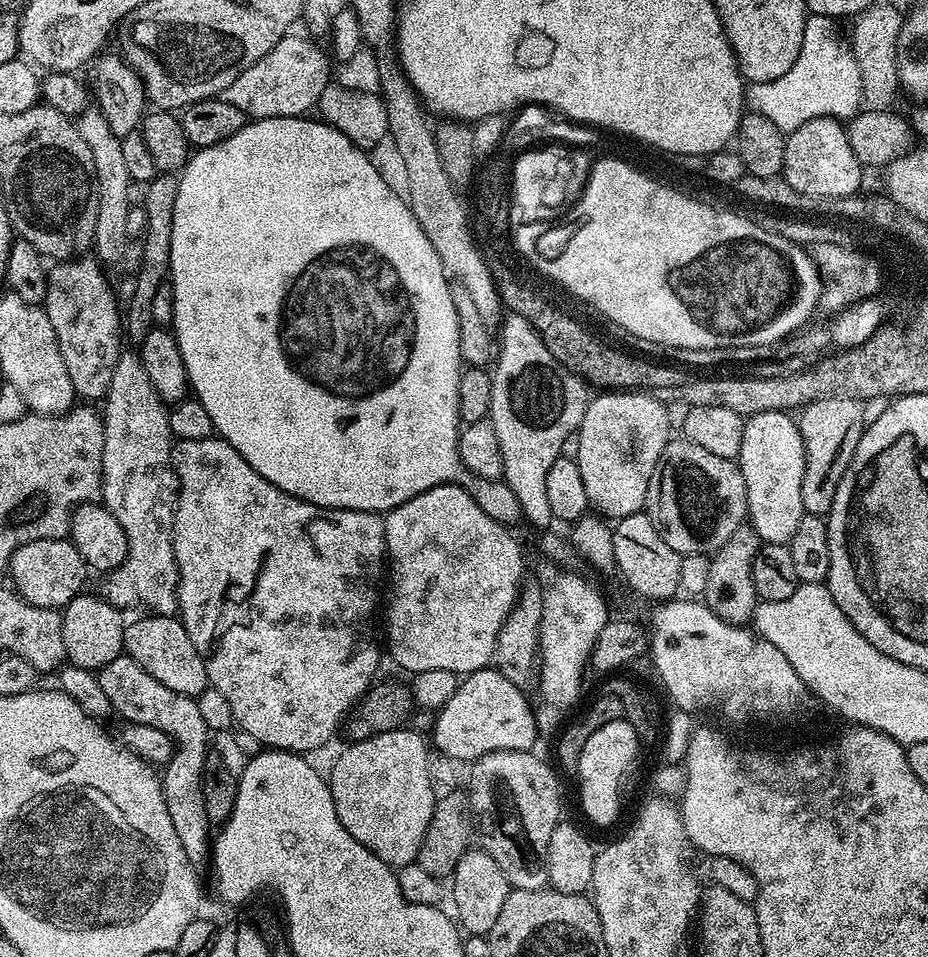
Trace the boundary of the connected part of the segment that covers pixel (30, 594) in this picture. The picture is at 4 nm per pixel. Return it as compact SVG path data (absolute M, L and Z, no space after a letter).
M57 538L55 540L39 540L38 542L26 542L26 546L17 546L12 555L12 561L8 563L8 576L11 587L26 602L43 608L62 610L76 596L81 595L84 579L90 576L90 569L85 564L82 554L72 545L71 539Z

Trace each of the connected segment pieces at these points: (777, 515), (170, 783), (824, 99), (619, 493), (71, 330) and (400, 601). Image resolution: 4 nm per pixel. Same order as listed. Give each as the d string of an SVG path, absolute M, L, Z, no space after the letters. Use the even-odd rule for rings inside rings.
M787 411L763 412L747 417L738 467L746 482L747 523L765 544L787 544L806 515L802 506L804 443L800 425Z
M127 654L114 658L114 662L99 669L98 679L102 686L102 694L106 694L113 713L121 712L125 716L123 719L133 724L154 726L178 745L180 773L177 774L176 780L164 778L160 781L166 802L166 814L170 814L174 834L178 834L178 842L182 842L182 850L186 850L186 858L190 858L193 866L207 865L212 851L214 828L208 818L200 783L204 773L204 763L210 755L208 748L210 733L206 722L202 722L195 699L170 690L170 686L162 686L158 678L150 678L150 674L146 674L146 670L142 670L142 666L138 666L138 662L134 662L134 658L130 658Z
M809 15L802 34L802 50L798 58L794 58L794 66L790 66L782 78L774 78L774 82L749 83L747 107L770 118L770 122L786 134L798 130L798 126L806 126L811 120L847 122L861 111L863 92L858 62L849 41L840 37L836 24L833 17Z
M608 390L603 394L596 394L591 397L588 401L588 409L586 414L582 418L582 422L579 426L579 439L581 439L581 447L579 447L578 458L575 460L578 470L582 470L582 482L586 485L586 498L588 499L589 505L601 517L609 518L613 521L621 520L626 518L630 514L635 512L644 512L648 503L648 487L650 486L650 478L654 474L654 470L658 466L658 462L662 458L662 450L666 450L670 437L673 435L674 429L670 418L668 417L668 409L661 400L656 400L647 391L644 390Z
M76 258L57 263L49 271L48 289L42 305L45 314L50 318L50 326L54 326L54 334L62 350L62 362L66 362L66 370L70 370L70 382L74 382L76 395L84 402L99 401L108 393L110 378L122 351L122 316L121 313L120 316L116 313L116 296L104 275L105 269L92 258Z
M441 482L410 498L410 502L402 502L402 506L384 516L384 529L390 572L392 568L392 593L388 596L388 609L382 612L382 628L388 631L387 655L389 652L393 662L408 674L430 670L467 674L489 667L496 655L498 632L526 580L524 552L508 533L511 531L485 514L482 506L456 482Z

